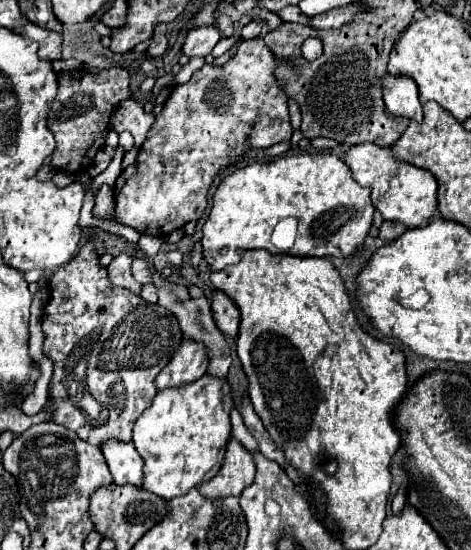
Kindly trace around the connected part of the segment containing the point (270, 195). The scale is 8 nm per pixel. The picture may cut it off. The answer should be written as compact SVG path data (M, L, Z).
M331 152L295 154L295 156L281 156L273 162L247 164L245 168L239 168L233 174L225 176L213 194L213 208L203 224L203 240L201 240L205 260L211 264L213 270L219 270L231 264L229 252L235 252L237 248L243 250L265 248L269 252L275 252L275 246L271 244L271 232L275 224L287 216L299 220L299 234L293 252L295 256L353 256L371 228L373 220L371 190L359 186L351 176L349 166Z

